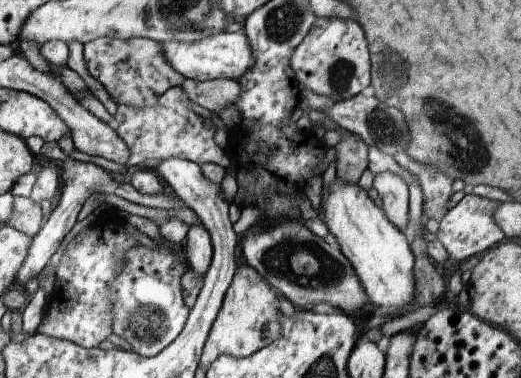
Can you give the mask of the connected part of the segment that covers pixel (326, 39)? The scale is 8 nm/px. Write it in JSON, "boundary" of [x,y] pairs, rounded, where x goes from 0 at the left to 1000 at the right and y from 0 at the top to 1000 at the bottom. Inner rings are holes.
{"boundary":[[[612,45],[564,132],[557,167],[574,220],[605,249],[666,265],[712,225],[712,167],[695,71],[676,50]]]}

